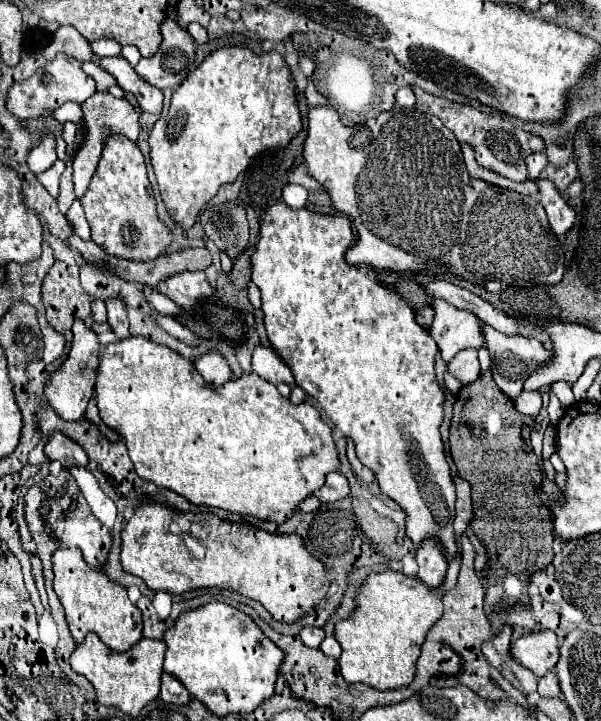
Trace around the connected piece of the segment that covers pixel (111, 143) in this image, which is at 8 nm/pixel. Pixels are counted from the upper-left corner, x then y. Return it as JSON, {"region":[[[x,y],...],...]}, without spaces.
{"region":[[[108,134],[104,138],[104,148],[102,148],[98,168],[88,184],[86,194],[80,198],[80,202],[84,208],[86,220],[92,228],[92,240],[96,244],[100,244],[112,256],[120,256],[120,258],[128,258],[128,260],[154,260],[172,242],[170,228],[164,222],[160,222],[160,218],[156,214],[156,200],[152,196],[152,186],[146,176],[144,156],[138,150],[138,146],[122,134],[112,134],[112,136]]]}

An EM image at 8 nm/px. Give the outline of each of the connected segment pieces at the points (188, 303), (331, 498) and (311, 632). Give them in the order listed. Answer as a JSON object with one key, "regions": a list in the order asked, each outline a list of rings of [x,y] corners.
{"regions":[[[[180,272],[172,274],[156,286],[158,292],[174,300],[178,306],[190,310],[194,304],[202,302],[206,296],[212,296],[212,288],[204,272]]],[[[330,472],[326,476],[324,488],[316,492],[316,498],[320,498],[322,502],[338,502],[338,500],[344,500],[346,496],[350,496],[350,484],[346,476],[342,476],[340,472]]],[[[304,628],[300,632],[300,638],[308,648],[320,648],[320,644],[324,640],[324,630],[322,628]]]]}

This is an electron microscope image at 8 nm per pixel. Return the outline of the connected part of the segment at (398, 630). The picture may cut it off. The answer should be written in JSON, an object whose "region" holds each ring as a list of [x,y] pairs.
{"region":[[[459,554],[449,562],[442,590],[424,586],[420,580],[392,570],[372,572],[366,578],[356,596],[358,608],[348,620],[336,622],[334,628],[334,636],[342,646],[338,664],[346,682],[362,682],[376,690],[398,690],[412,682],[420,648],[428,630],[444,614],[442,596],[455,587],[461,560]]]}

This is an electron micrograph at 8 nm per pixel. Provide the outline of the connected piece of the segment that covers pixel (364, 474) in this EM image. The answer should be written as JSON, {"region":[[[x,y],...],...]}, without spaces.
{"region":[[[348,440],[348,460],[350,460],[350,464],[352,464],[352,468],[354,468],[354,472],[356,472],[356,476],[362,480],[362,482],[366,482],[366,484],[370,484],[370,482],[374,482],[374,472],[372,470],[368,470],[358,458],[356,458],[356,452],[354,452],[354,444]]]}

